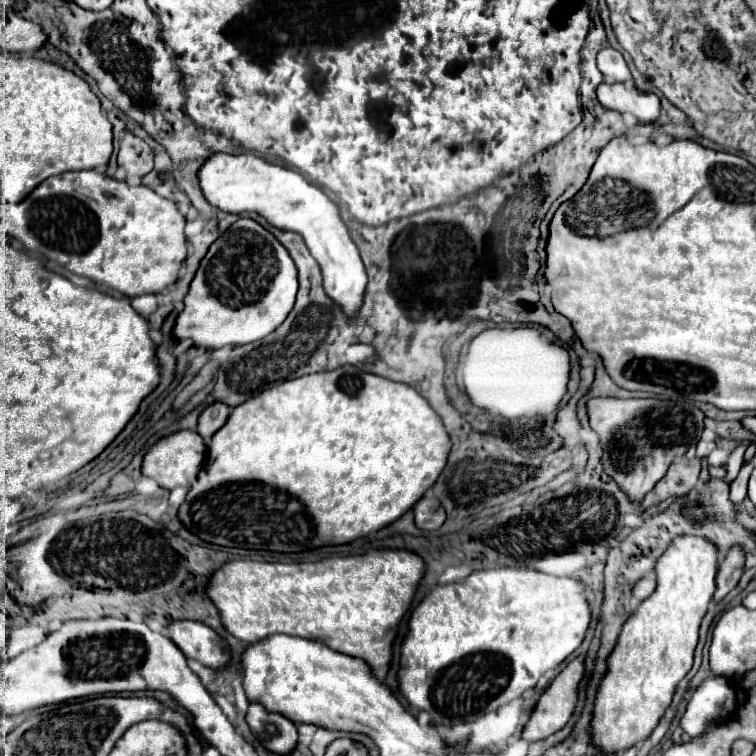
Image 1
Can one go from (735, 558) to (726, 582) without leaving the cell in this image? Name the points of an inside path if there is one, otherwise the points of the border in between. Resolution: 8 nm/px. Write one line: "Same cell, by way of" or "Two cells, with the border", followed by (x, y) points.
Same cell, by way of (725, 582)

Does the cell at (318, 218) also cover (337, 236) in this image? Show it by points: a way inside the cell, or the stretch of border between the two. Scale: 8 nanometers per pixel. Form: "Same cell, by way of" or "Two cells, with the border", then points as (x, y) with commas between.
Same cell, by way of (327, 228)

